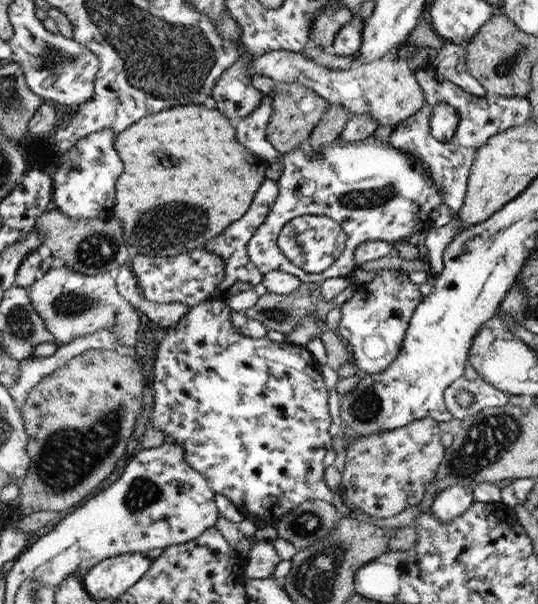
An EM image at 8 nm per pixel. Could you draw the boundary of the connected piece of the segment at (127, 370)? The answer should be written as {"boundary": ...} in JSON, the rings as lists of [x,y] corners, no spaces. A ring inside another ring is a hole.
{"boundary":[[[116,348],[107,349],[91,349],[74,356],[69,359],[63,366],[48,374],[40,383],[37,383],[26,396],[25,402],[22,404],[22,409],[19,409],[20,414],[24,417],[24,427],[28,433],[28,454],[31,456],[32,464],[28,470],[28,477],[25,478],[23,484],[20,485],[19,508],[23,511],[25,516],[32,512],[41,512],[42,510],[59,513],[61,510],[75,506],[77,502],[86,499],[99,484],[111,474],[113,468],[117,466],[117,460],[125,454],[125,446],[135,430],[135,420],[141,408],[141,400],[143,400],[143,376],[139,370],[140,363],[133,360],[133,354],[129,352],[120,351]]]}

